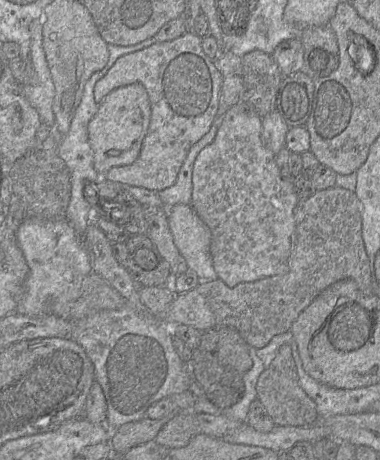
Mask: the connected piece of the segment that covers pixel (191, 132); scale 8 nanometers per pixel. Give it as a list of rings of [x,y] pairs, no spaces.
[[[186,32],[174,40],[122,55],[97,81],[94,98],[98,104],[112,90],[134,83],[145,87],[151,104],[150,124],[139,156],[132,164],[109,169],[106,179],[155,192],[175,183],[190,148],[209,132],[219,108],[223,77],[215,60],[203,51],[201,38]]]

